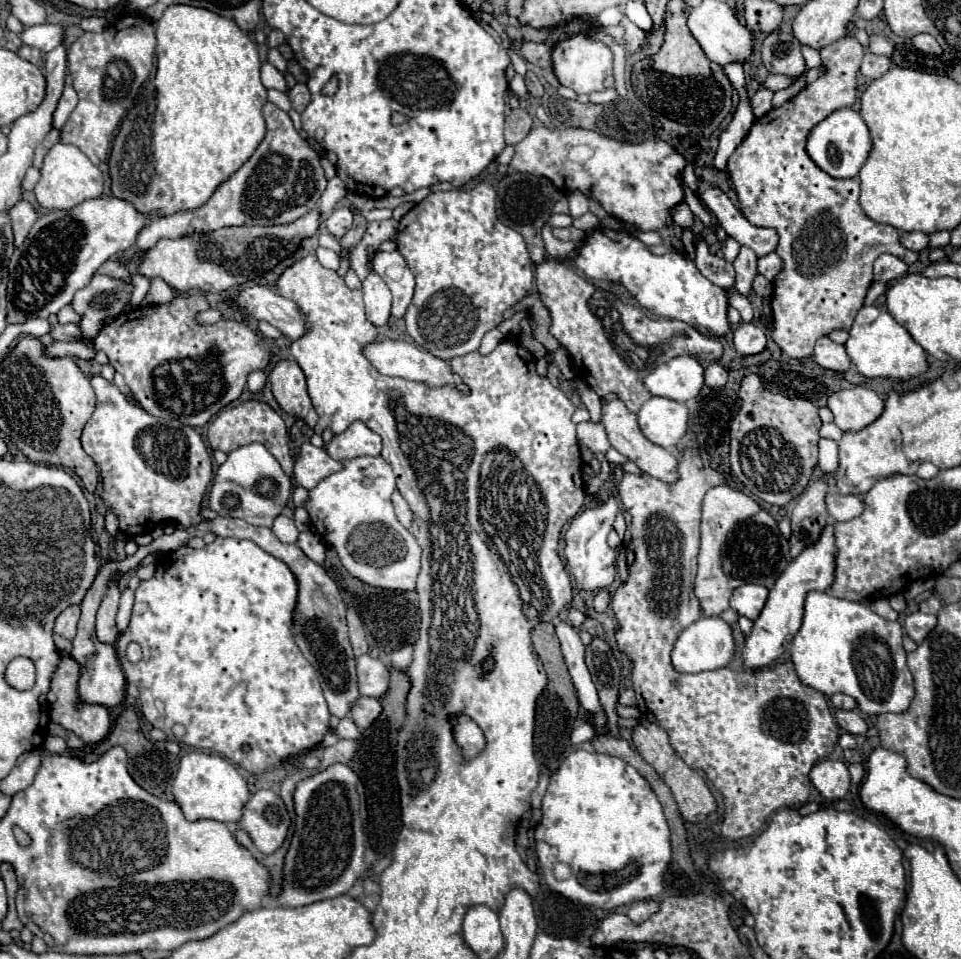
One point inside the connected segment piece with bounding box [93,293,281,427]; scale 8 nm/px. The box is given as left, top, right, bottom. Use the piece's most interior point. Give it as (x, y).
(179, 369)

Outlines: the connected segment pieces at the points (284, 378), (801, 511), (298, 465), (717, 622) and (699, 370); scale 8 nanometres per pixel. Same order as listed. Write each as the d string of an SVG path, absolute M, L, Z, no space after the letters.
M295 361L275 363L275 367L269 371L269 383L279 407L285 413L293 417L303 417L309 427L315 427L317 413L307 393L303 369Z
M823 479L813 481L807 491L799 497L793 513L791 513L791 555L795 557L811 545L825 523L829 521L829 513L825 507L825 495L829 491L829 485Z
M311 443L301 445L299 459L295 461L293 479L305 489L313 489L321 479L343 469L341 461L335 461L325 447L315 447Z
M701 617L693 625L689 625L681 637L677 639L677 645L673 649L673 665L681 673L701 673L701 671L713 671L719 667L725 667L735 657L735 639L733 631L727 621L721 617Z
M689 355L675 357L665 365L659 365L653 373L645 377L645 387L651 395L669 397L673 401L689 401L699 395L705 381L703 365Z

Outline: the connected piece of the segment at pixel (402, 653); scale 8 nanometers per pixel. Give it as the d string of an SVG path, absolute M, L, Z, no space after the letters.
M407 645L407 647L403 647L391 655L391 667L397 671L405 671L409 667L411 659L413 659L413 647Z

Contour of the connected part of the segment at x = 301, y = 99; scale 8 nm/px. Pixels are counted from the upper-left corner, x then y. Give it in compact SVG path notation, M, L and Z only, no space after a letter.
M297 83L293 89L289 89L289 99L291 99L293 109L299 111L299 113L303 113L305 107L311 103L311 93L309 93L307 85Z

